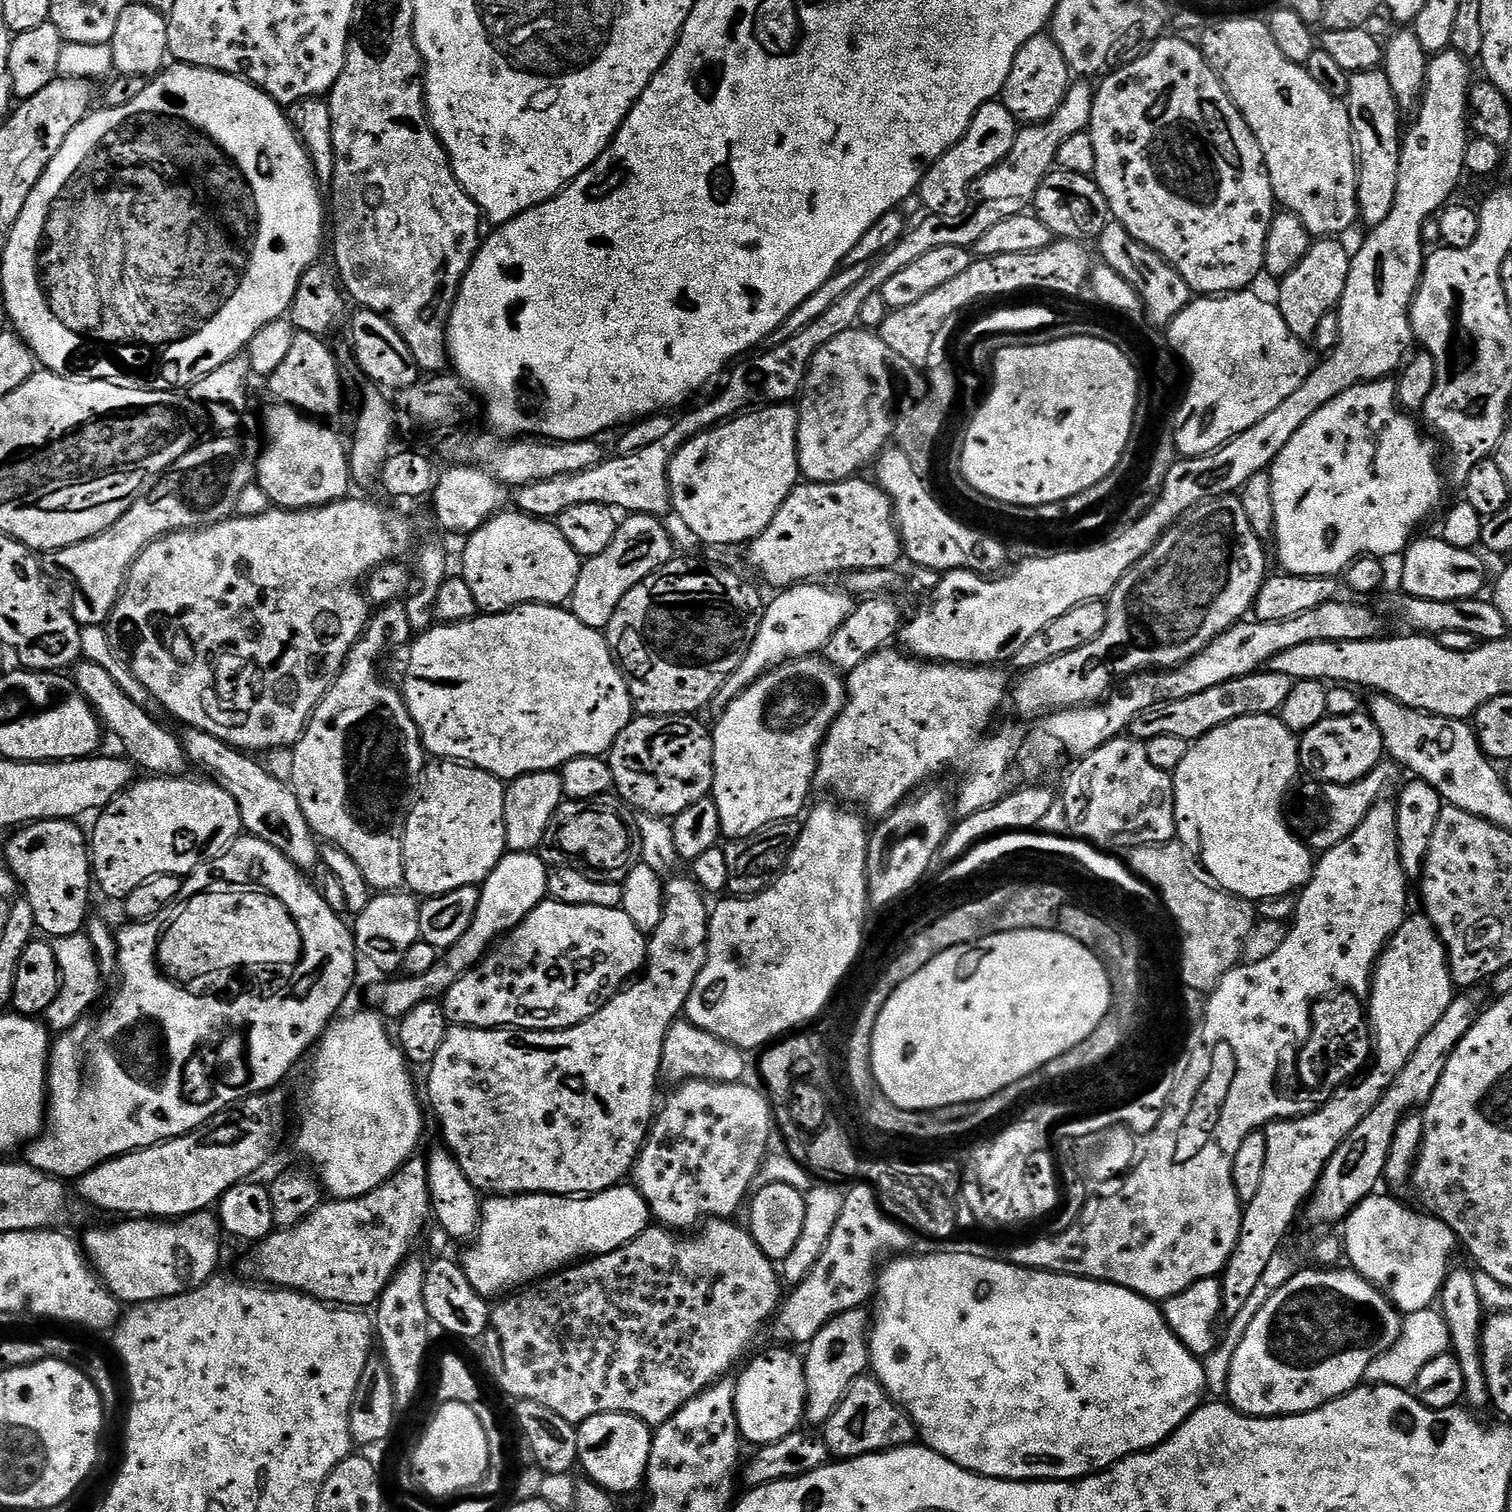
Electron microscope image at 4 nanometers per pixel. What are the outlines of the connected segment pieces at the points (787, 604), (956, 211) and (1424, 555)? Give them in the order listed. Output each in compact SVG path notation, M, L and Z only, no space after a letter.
M797 582L790 588L777 591L773 600L767 601L764 617L758 626L758 634L738 670L725 682L718 700L727 706L741 692L751 688L760 677L784 664L788 660L800 660L804 656L814 656L827 649L830 638L850 618L854 611L854 600L847 591L835 592L823 588L820 582Z
M999 100L986 102L974 114L966 134L952 148L948 148L928 167L928 173L920 179L918 197L924 203L924 212L941 218L960 218L968 211L968 194L972 184L986 170L1004 163L1014 147L1018 121Z
M1442 538L1420 540L1409 543L1402 553L1400 584L1403 595L1449 604L1451 600L1474 600L1484 588L1484 564L1471 548L1450 546Z

